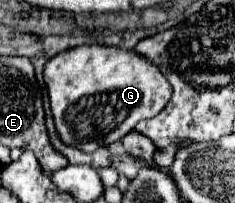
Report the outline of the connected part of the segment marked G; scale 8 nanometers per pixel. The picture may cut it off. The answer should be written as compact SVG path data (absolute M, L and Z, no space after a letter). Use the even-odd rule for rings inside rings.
M84 44L58 52L44 66L44 82L62 142L84 152L118 142L140 120L156 116L172 96L172 86L146 56L100 44Z

